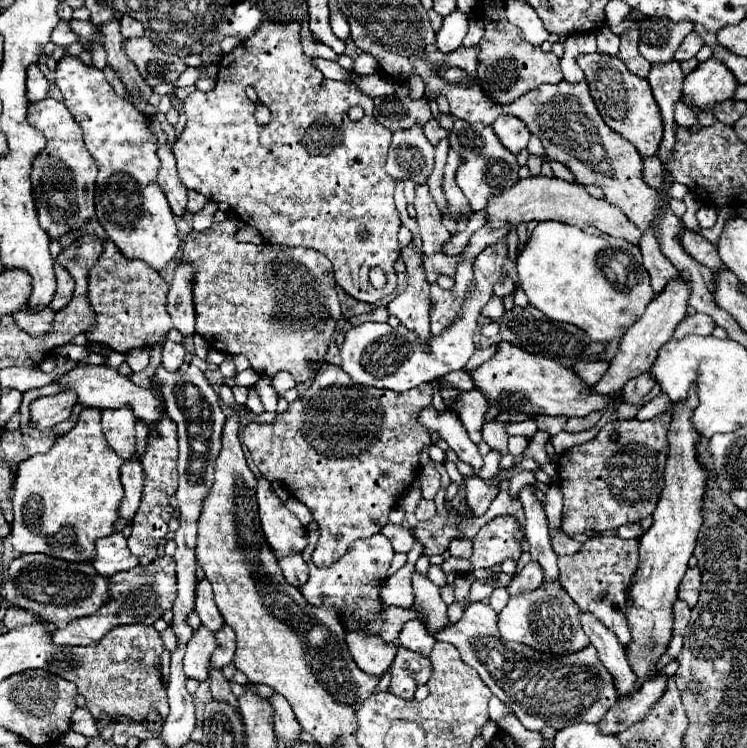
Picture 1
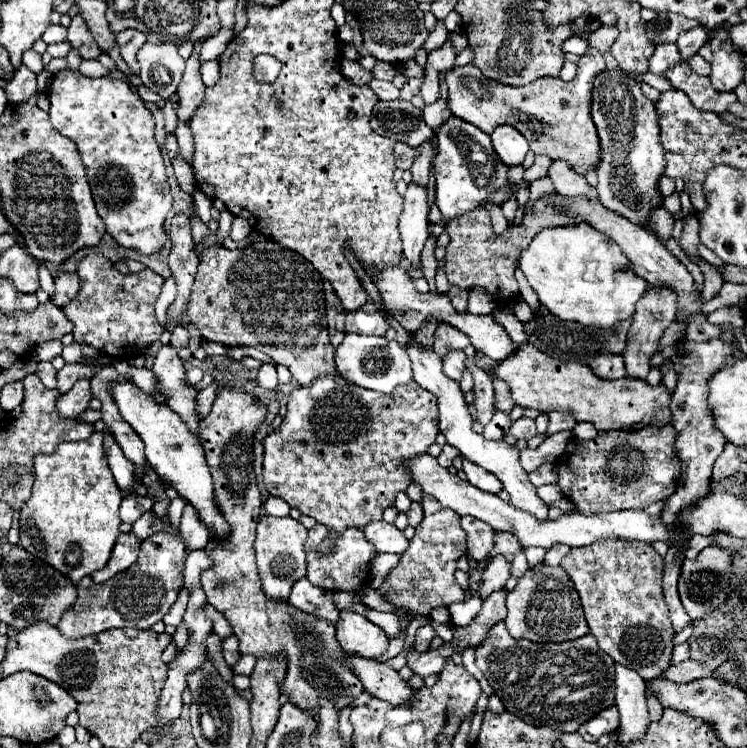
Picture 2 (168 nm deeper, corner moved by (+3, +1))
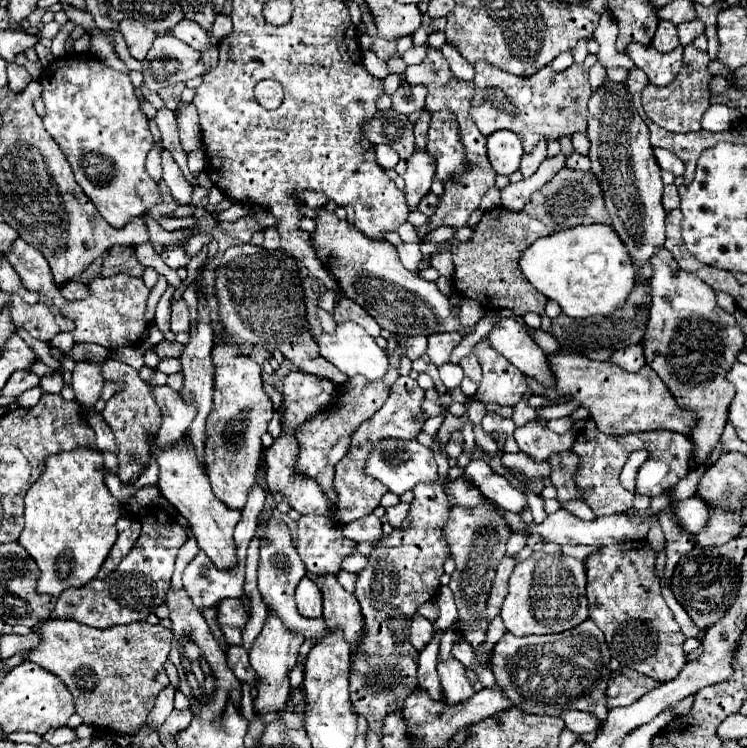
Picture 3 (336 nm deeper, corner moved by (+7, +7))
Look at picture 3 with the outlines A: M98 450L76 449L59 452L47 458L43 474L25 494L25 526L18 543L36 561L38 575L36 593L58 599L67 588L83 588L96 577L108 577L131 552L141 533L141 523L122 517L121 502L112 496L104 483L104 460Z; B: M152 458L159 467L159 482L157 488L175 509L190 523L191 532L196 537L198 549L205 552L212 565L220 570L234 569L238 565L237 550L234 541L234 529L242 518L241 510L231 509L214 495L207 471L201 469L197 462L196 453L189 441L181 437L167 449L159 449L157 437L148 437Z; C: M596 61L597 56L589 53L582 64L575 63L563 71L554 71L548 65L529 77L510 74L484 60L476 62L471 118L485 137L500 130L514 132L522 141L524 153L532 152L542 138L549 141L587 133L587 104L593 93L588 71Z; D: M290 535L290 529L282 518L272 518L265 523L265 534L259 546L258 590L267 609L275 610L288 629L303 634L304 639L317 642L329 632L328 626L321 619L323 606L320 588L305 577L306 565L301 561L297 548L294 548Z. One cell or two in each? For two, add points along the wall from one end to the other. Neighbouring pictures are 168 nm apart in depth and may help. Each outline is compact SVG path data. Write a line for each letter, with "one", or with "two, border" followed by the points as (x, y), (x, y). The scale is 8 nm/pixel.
A: two, border (121, 517), (116, 521), (117, 536), (115, 542), (99, 568), (97, 576)
B: one
C: one
D: two, border (305, 577), (297, 584), (294, 591), (297, 611), (305, 617), (320, 619)

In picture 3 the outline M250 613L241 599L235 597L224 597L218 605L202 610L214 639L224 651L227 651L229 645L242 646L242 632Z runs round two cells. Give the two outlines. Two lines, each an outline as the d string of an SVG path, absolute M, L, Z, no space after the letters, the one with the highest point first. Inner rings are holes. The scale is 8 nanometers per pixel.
M224 597L217 605L218 624L230 646L242 646L242 632L248 623L250 613L241 599Z
M217 605L204 608L202 610L202 615L208 623L208 627L210 627L210 631L212 632L214 639L217 640L218 645L222 650L227 651L229 644L226 642L226 637L222 633L222 629L220 629L220 624L218 624L218 607Z

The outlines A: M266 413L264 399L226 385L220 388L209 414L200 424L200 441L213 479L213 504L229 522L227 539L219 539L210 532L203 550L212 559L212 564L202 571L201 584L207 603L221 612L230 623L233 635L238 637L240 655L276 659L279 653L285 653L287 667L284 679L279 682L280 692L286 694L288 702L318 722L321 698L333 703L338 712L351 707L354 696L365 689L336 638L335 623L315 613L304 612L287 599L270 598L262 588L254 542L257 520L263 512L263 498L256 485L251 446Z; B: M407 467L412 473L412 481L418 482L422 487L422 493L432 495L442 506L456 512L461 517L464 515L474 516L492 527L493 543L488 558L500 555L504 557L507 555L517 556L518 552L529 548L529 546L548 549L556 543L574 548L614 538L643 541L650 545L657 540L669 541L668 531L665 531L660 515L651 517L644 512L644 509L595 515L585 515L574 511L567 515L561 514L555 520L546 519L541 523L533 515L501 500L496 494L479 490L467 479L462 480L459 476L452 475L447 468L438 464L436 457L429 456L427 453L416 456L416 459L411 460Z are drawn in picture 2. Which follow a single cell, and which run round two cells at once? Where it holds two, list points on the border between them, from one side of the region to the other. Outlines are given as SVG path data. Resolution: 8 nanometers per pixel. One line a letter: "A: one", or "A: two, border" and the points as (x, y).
A: one
B: two, border (493, 529), (499, 528), (512, 533), (523, 548)

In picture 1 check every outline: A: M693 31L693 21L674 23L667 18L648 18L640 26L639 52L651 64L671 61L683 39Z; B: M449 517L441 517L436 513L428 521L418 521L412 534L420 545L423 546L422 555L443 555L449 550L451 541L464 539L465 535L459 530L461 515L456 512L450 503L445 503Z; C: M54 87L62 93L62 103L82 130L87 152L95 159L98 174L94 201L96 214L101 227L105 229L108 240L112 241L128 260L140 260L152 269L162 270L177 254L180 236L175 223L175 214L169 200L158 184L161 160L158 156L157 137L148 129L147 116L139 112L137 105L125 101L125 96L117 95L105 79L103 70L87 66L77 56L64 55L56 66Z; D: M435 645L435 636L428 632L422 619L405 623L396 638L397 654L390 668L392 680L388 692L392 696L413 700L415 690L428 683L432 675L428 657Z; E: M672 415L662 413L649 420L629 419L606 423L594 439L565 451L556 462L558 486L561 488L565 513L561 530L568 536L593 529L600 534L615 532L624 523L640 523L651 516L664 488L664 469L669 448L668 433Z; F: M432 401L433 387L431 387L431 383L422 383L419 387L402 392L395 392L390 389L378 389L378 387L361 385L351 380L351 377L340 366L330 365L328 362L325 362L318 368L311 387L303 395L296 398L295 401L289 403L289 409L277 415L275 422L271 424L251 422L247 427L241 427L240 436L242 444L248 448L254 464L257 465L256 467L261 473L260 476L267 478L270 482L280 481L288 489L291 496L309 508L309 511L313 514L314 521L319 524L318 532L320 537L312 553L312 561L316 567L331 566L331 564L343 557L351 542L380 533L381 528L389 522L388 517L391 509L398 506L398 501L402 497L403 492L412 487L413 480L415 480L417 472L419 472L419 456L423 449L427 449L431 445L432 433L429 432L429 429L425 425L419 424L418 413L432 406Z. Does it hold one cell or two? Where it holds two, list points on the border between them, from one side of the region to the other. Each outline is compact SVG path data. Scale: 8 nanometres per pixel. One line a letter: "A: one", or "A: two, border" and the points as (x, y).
A: one
B: one
C: one
D: two, border (396, 644), (399, 643), (427, 658)
E: one
F: one

